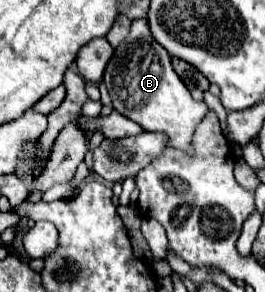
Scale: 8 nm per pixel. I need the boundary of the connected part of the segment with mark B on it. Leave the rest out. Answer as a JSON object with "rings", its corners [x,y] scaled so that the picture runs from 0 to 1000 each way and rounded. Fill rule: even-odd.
{"rings":[[[543,62],[498,75],[491,116],[438,164],[430,192],[415,199],[392,240],[392,281],[408,295],[423,363],[438,384],[506,411],[551,452],[626,459],[642,507],[732,527],[725,466],[747,418],[785,390],[785,363],[717,329],[709,301],[642,219],[642,185],[581,137]]]}

